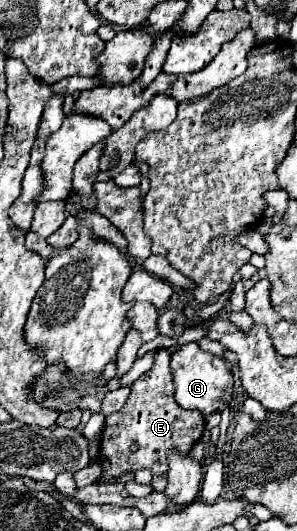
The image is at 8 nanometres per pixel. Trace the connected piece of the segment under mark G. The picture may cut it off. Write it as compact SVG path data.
M197 342L183 344L171 358L173 378L175 378L175 400L185 410L199 410L203 416L223 412L227 402L227 392L233 386L233 374L219 356L203 352Z

